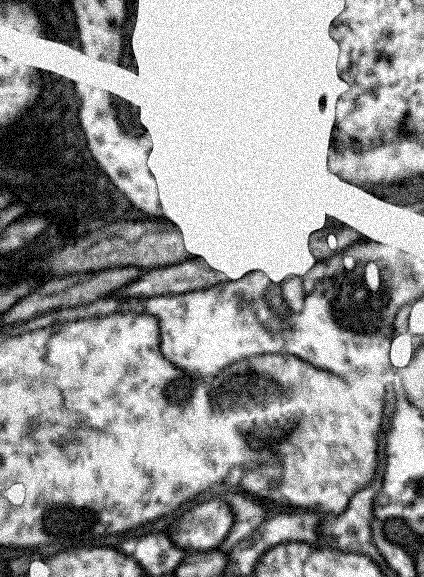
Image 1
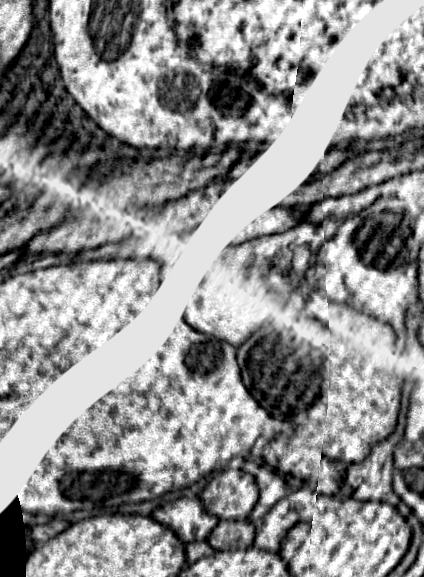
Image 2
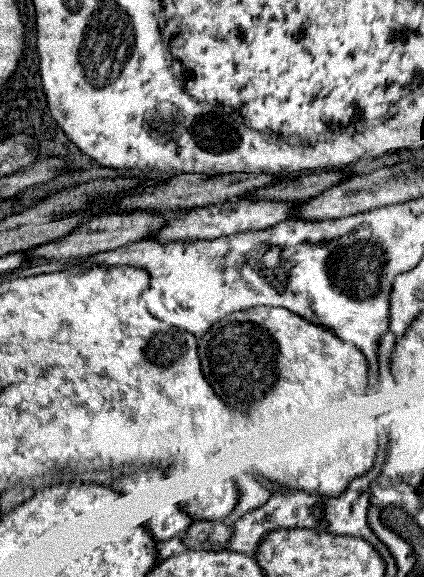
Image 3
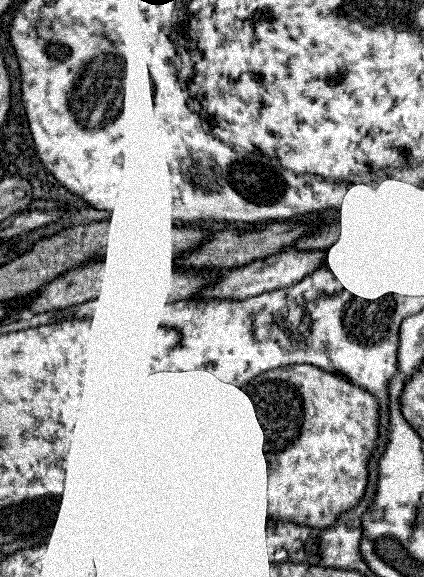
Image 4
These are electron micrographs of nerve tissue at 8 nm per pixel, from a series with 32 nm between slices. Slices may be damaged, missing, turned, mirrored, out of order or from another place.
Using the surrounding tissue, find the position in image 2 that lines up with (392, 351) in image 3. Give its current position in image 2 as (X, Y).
(423, 318)

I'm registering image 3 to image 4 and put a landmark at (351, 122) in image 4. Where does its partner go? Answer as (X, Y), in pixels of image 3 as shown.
(310, 76)

